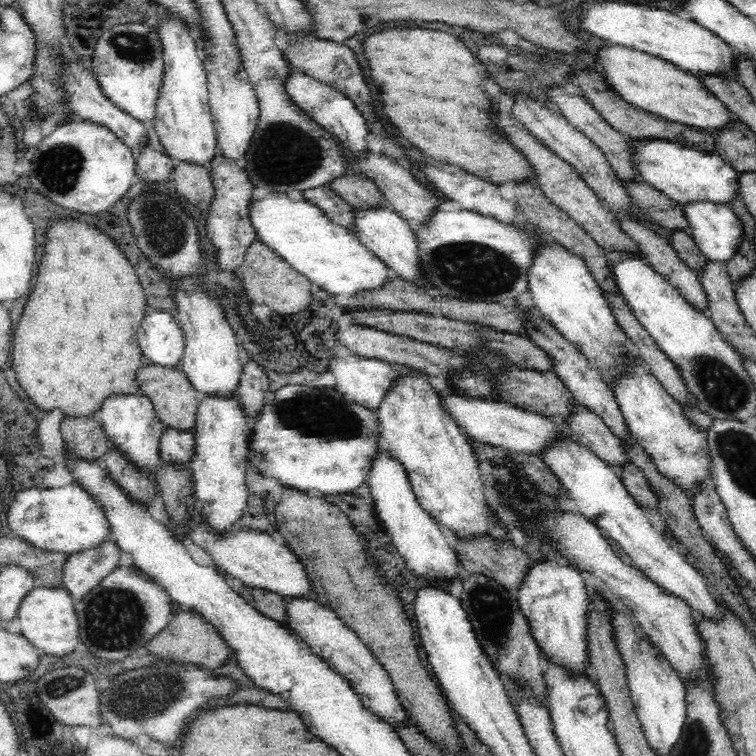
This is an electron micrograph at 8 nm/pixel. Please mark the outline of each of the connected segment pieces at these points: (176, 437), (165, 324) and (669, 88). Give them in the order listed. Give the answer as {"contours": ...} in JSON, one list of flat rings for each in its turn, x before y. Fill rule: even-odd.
{"contours":[[[165,428,160,436,159,455,165,464,184,464,195,454,195,433,191,430]],[[146,311,137,339,145,361,152,364,176,367,183,356,185,336,173,313]],[[620,45,602,46,595,55,597,67,607,83,624,101,636,108,660,115,666,120,678,122,696,129,720,134,726,128,732,128,740,119,726,108,701,81,701,77,678,68,667,60,640,52,638,49]]]}

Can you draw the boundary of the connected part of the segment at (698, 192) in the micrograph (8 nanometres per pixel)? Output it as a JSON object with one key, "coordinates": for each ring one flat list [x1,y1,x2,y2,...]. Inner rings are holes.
{"coordinates":[[642,139,632,142,632,149,634,163,638,165,636,171,638,171,640,179,684,206,702,201,729,206,736,197,740,197,740,174,716,153,698,152,698,149,686,148,662,139]]}

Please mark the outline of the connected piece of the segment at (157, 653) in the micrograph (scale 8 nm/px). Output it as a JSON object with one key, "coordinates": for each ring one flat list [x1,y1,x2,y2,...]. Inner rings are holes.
{"coordinates":[[194,611,176,612,170,624,152,637,146,644,146,650,155,660,168,659,176,663,192,663,201,669,215,671,230,657,230,648,220,633]]}

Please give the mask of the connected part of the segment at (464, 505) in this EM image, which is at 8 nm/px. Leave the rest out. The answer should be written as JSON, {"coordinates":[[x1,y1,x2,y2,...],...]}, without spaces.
{"coordinates":[[405,364,396,365,396,369,398,374,376,409,379,450,387,450,402,463,421,507,452,533,457,536,489,534,508,540,506,531,492,521,478,460,472,453,470,442,444,408,443,398,430,384,429,374]]}

